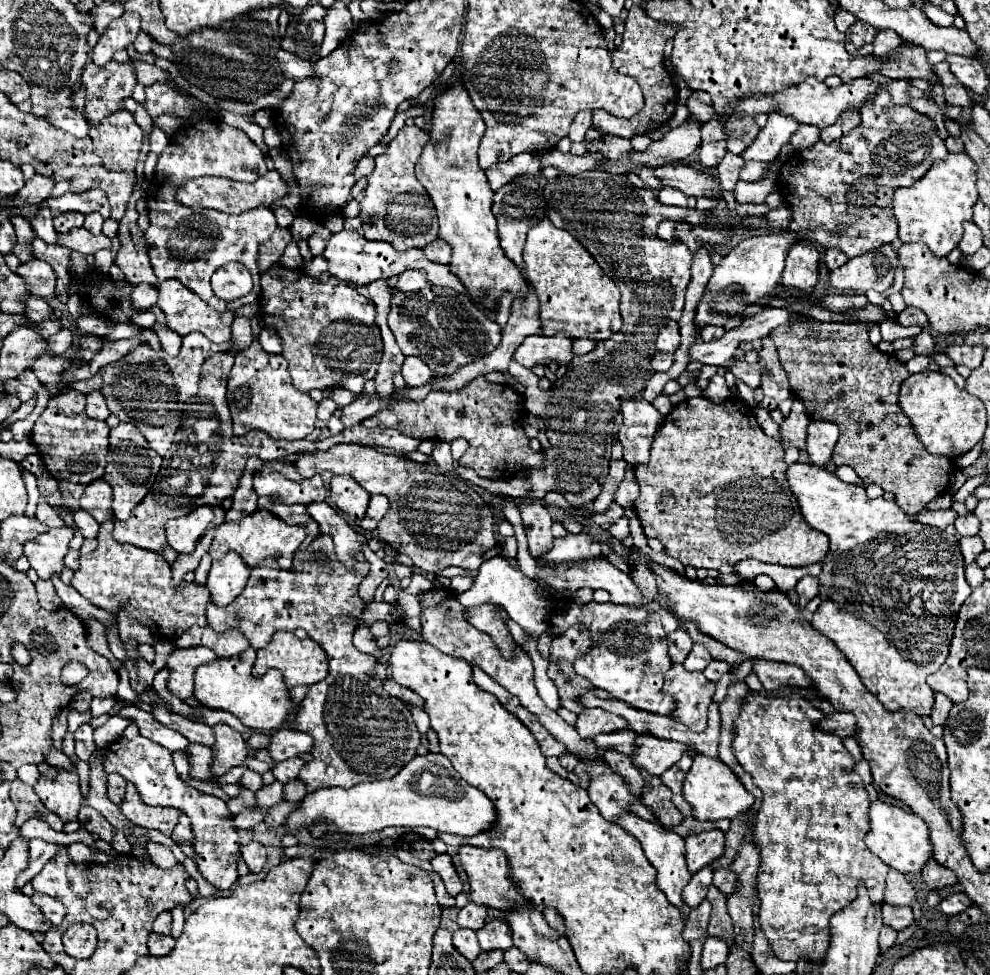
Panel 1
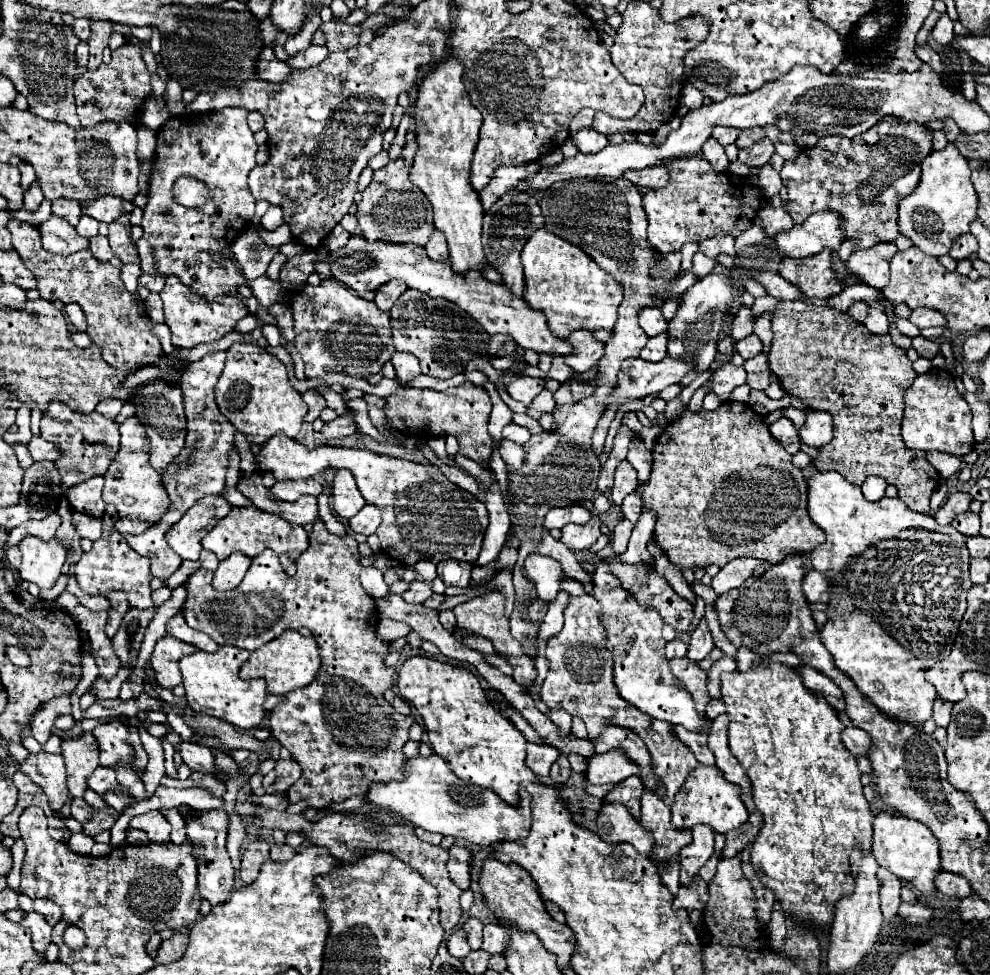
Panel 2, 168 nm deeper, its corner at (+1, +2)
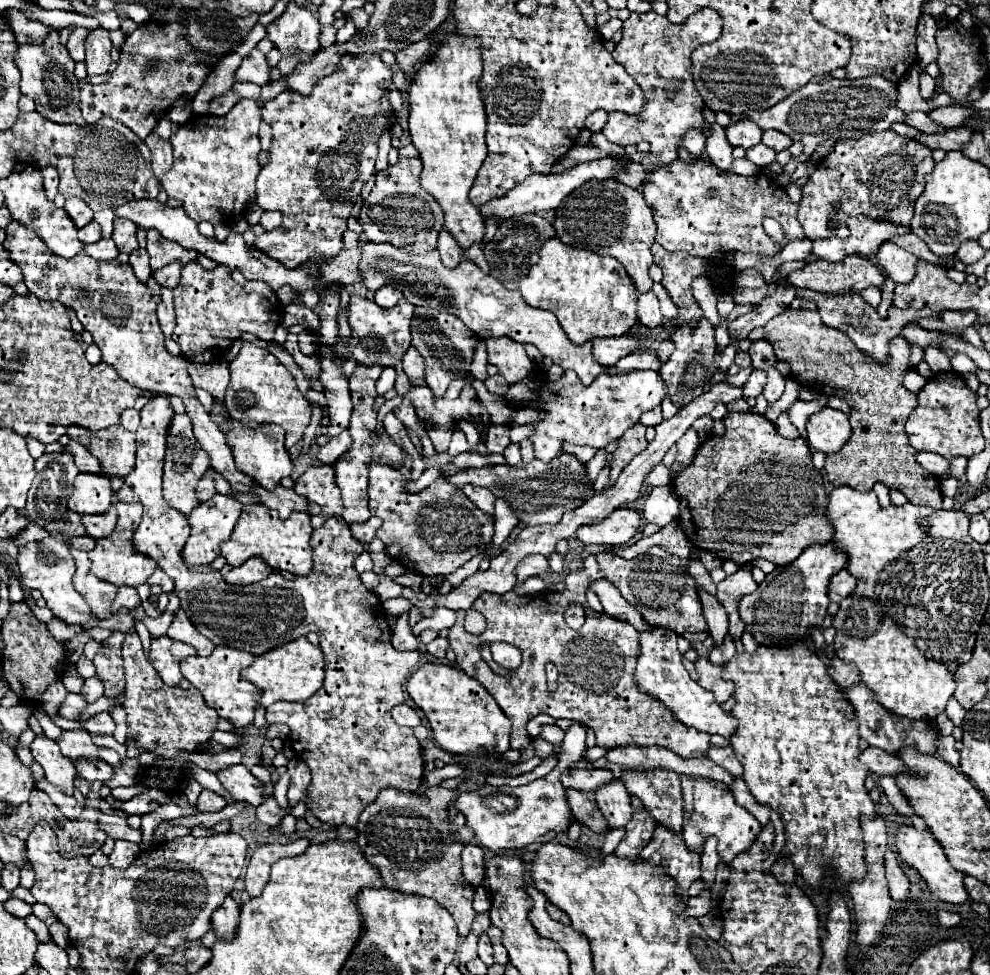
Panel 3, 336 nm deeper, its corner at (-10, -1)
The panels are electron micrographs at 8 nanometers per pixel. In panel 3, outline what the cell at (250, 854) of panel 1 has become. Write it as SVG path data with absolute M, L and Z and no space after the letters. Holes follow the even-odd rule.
M299 838L295 842L289 844L263 844L259 846L247 864L245 870L245 890L251 898L259 896L263 886L269 882L269 870L271 866L287 856L299 856L307 850L309 846L309 838Z

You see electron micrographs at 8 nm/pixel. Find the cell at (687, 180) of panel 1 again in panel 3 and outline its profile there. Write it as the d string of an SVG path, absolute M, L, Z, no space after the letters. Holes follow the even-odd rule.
M631 162L627 164L625 170L621 170L617 174L617 180L625 186L631 186L631 188L641 188L641 182L645 180L645 168L639 164L639 162Z

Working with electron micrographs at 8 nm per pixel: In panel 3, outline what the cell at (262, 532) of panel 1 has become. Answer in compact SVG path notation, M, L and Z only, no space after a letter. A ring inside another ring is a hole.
M247 504L241 510L241 516L233 528L233 534L227 542L221 546L221 554L231 566L241 566L245 560L253 556L263 556L263 560L273 570L283 570L291 574L309 574L313 560L311 560L311 548L309 548L309 536L311 536L311 522L305 512L291 512L287 520L281 520L277 510L263 508L259 504Z

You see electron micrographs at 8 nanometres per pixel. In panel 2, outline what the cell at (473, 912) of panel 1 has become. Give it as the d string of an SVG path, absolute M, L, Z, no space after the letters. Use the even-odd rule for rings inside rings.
M468 917L468 919L464 921L462 929L464 929L466 935L468 935L470 947L472 947L474 951L480 949L480 943L482 943L482 923L480 923L478 919L474 919L474 917Z

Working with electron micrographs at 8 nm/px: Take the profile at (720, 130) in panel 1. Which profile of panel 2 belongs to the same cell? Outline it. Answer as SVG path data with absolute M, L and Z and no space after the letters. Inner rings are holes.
M718 125L718 127L714 127L714 131L712 131L712 137L720 143L720 145L730 145L730 143L734 143L736 139L738 139L738 135L740 135L740 131L738 129L730 129L730 127L722 127L722 125Z

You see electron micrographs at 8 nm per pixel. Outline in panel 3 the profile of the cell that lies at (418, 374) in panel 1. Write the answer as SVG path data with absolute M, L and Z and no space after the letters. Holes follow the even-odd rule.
M411 346L405 356L403 356L403 372L409 376L409 378L423 378L425 374L425 366L423 366L423 358L421 354Z

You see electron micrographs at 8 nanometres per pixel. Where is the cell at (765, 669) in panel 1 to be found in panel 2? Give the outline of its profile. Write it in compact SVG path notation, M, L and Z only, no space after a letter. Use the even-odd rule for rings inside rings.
M806 665L796 667L796 671L800 671L800 677L802 677L804 685L806 685L812 693L822 695L836 711L844 711L846 703L844 703L844 699L842 699L842 691L840 691L826 675L822 675L822 673L814 671L812 667L806 667Z

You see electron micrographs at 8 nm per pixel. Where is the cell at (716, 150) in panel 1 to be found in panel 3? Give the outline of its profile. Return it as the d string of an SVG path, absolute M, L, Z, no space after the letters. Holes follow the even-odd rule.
M711 124L711 130L709 130L709 138L707 138L707 156L709 160L721 168L721 170L727 170L733 162L733 156L731 156L731 150L733 146L729 144L727 136L725 136L725 128L719 126L719 124Z

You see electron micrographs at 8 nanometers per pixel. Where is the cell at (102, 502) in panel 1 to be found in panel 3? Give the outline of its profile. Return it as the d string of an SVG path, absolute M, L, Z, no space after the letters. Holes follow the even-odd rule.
M79 474L73 482L73 494L67 500L67 508L77 514L101 514L111 506L111 484L107 476Z

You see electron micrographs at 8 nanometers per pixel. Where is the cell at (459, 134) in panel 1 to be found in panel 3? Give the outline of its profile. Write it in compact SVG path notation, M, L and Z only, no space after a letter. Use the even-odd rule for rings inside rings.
M447 32L437 52L417 70L407 88L409 134L423 162L421 186L431 192L443 208L445 228L463 250L467 250L469 244L481 242L485 232L485 222L479 218L479 210L469 202L469 190L487 156L487 122L477 86L481 74L483 58L479 38L461 38L457 32Z

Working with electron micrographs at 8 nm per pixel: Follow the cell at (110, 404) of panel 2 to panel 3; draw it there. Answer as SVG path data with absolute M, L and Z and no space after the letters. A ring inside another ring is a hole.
M125 410L123 414L121 414L121 426L125 428L125 430L129 430L129 432L135 432L137 430L137 426L139 426L139 412L137 410Z

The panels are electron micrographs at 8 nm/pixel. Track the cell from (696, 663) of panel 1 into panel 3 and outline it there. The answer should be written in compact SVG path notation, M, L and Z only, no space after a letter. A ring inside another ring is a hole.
M699 588L699 600L703 606L703 616L709 624L709 634L715 640L715 644L723 644L723 638L727 634L727 614L725 608L721 606L721 602L717 600L717 596L705 592L703 588Z

